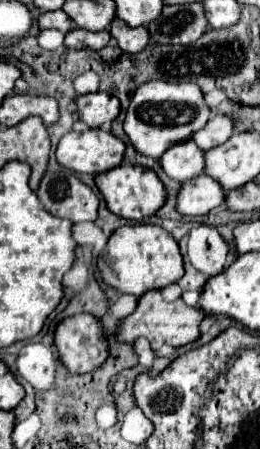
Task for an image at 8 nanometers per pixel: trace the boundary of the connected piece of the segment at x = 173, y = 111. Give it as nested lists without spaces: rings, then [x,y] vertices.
[[[149,81],[137,87],[125,117],[125,133],[129,135],[133,147],[147,157],[159,159],[171,145],[187,141],[201,129],[211,117],[211,109],[205,103],[203,91],[197,83],[167,83]]]

